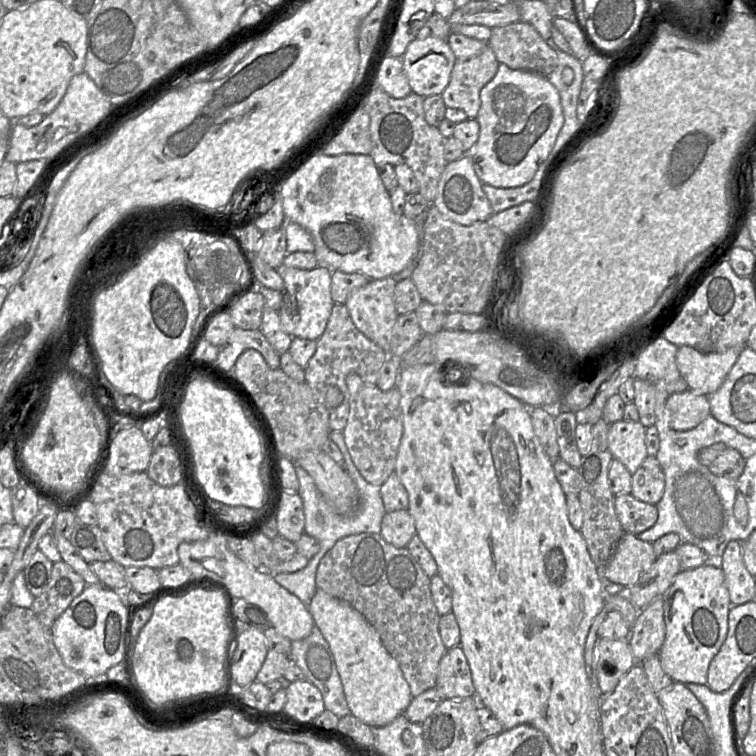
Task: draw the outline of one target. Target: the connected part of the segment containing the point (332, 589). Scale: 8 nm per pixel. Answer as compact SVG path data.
M379 533L338 540L316 570L317 589L350 604L375 628L398 662L413 698L435 687L439 663L447 650L439 633L440 615L432 599L430 580L406 547L393 546Z

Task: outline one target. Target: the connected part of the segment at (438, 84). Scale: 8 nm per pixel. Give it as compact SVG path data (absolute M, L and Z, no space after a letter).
M415 39L402 57L403 71L413 93L422 97L442 94L457 58L447 40Z

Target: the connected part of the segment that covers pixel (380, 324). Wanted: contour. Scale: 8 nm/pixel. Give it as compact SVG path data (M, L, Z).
M392 277L370 280L365 286L354 291L344 304L356 328L388 355L392 331L399 316L394 305L395 286L396 282Z

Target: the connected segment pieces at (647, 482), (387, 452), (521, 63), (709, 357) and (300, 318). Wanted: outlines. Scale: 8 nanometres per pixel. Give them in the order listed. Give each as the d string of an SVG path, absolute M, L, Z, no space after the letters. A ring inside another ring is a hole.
M647 456L635 473L632 474L630 494L636 499L656 505L662 498L665 477L654 456Z
M348 374L345 383L350 392L350 411L343 436L351 459L370 484L381 486L394 473L396 457L403 434L401 394L397 387L382 391L376 385L365 385L359 375Z
M518 21L492 28L487 43L498 63L513 70L548 76L558 66L556 53L528 23Z
M689 346L678 347L676 365L688 389L710 396L722 385L743 348L705 353Z
M283 263L276 271L284 282L283 302L278 312L283 330L292 337L318 340L325 331L334 306L331 297L332 271L324 267L313 270L288 268Z

